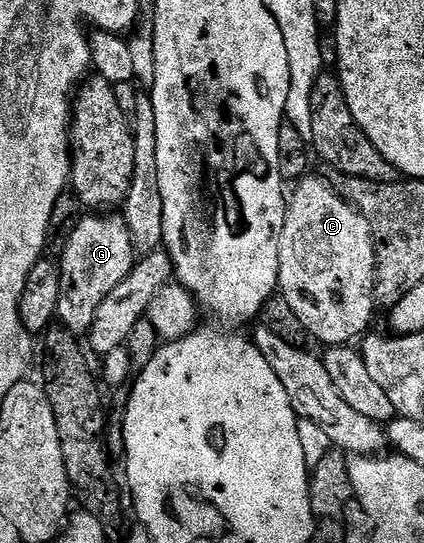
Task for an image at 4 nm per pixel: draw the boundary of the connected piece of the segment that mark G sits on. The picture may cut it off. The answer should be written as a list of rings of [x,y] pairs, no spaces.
[[[85,215],[62,249],[65,250],[59,256],[61,298],[56,320],[70,333],[85,335],[95,319],[95,311],[99,311],[99,303],[103,303],[133,269],[135,252],[131,235],[121,215]]]

